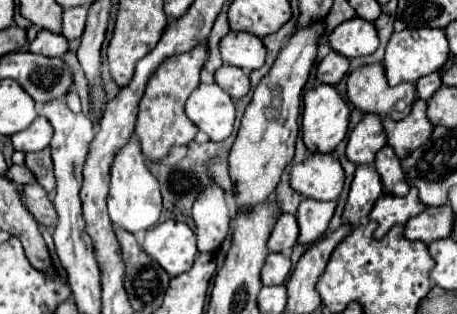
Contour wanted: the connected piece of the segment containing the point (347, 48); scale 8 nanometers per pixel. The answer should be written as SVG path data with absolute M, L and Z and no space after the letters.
M354 16L346 22L342 22L338 28L332 30L328 36L328 42L332 50L354 58L354 56L366 56L372 54L380 40L378 40L378 30L372 22L360 20L360 16Z

